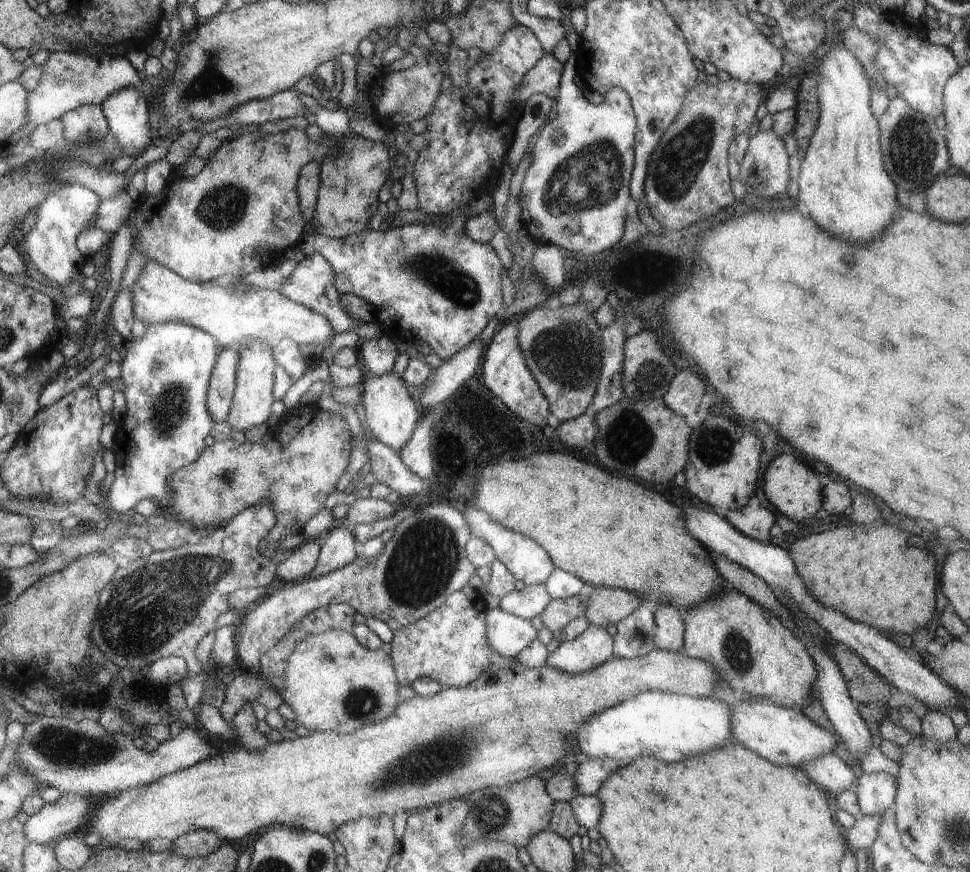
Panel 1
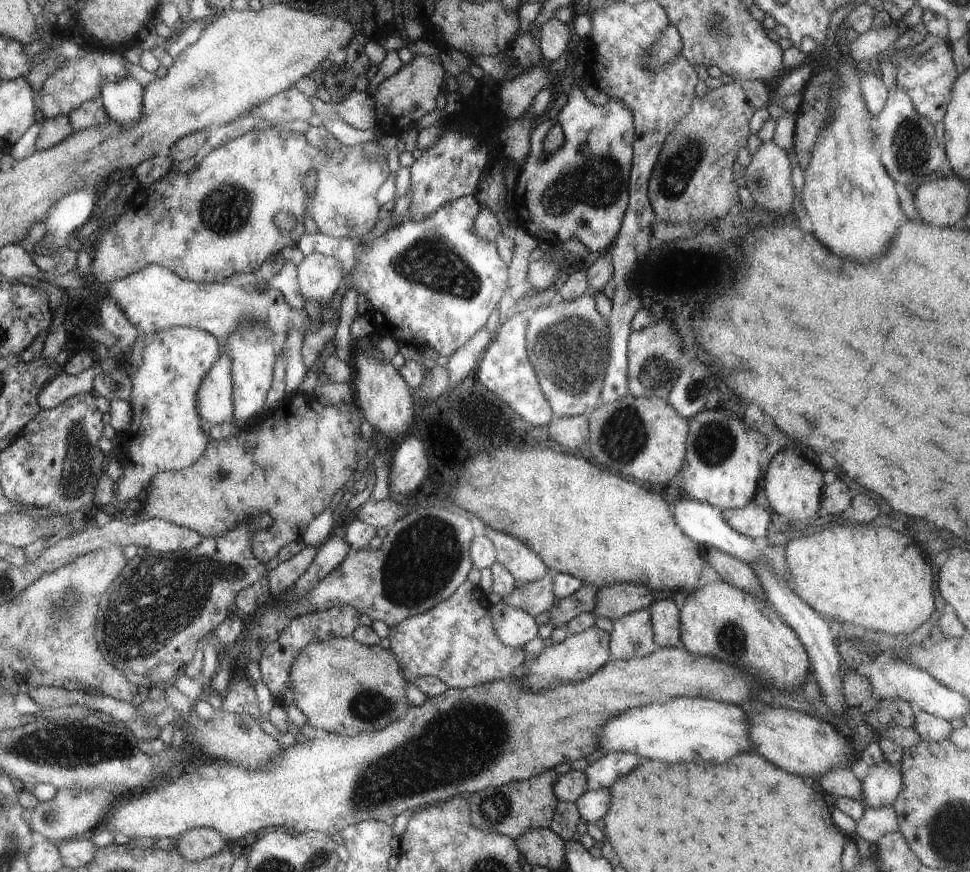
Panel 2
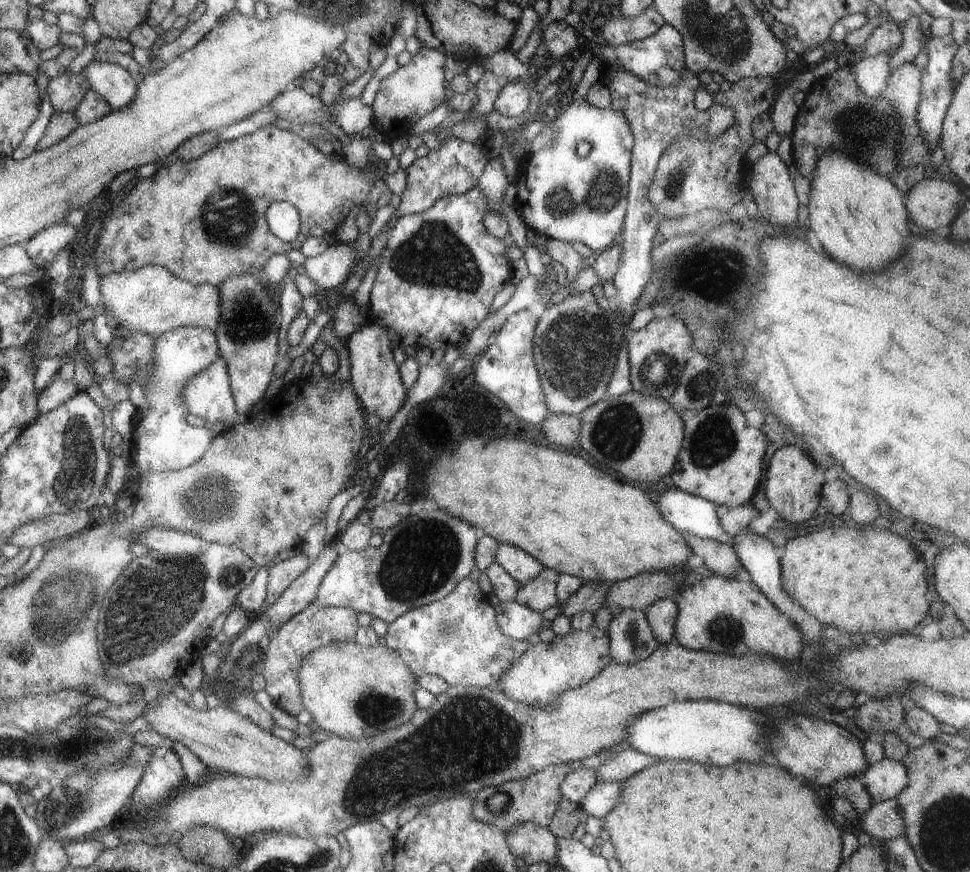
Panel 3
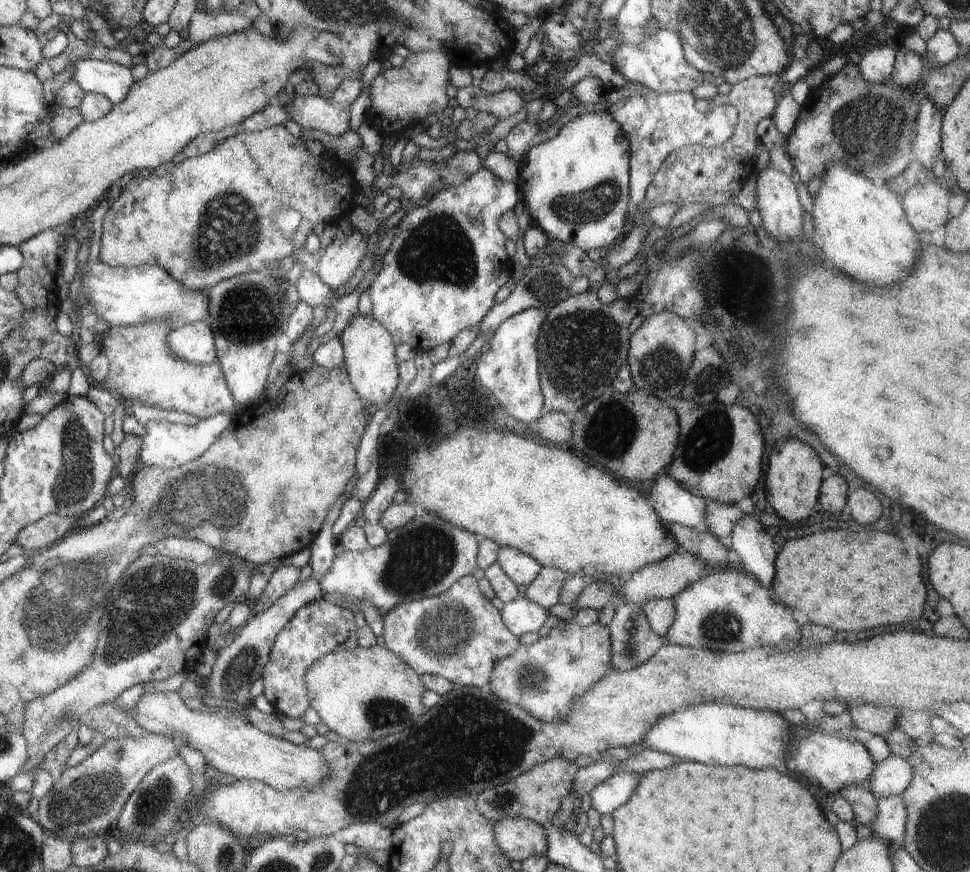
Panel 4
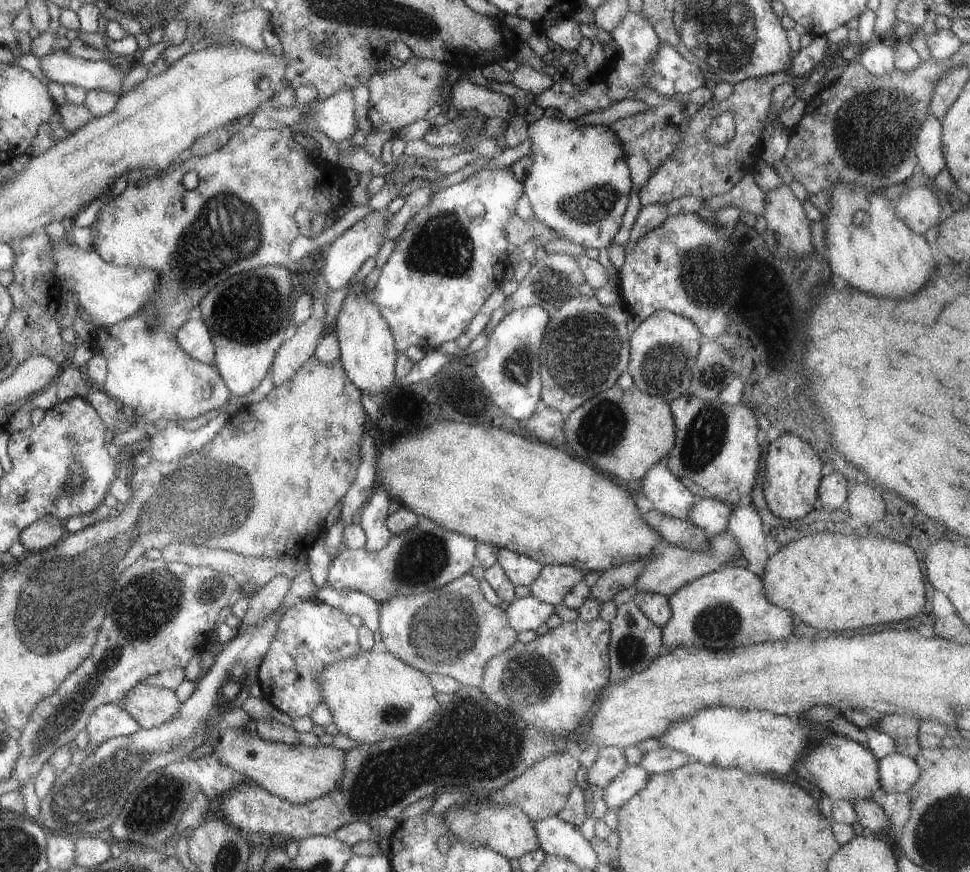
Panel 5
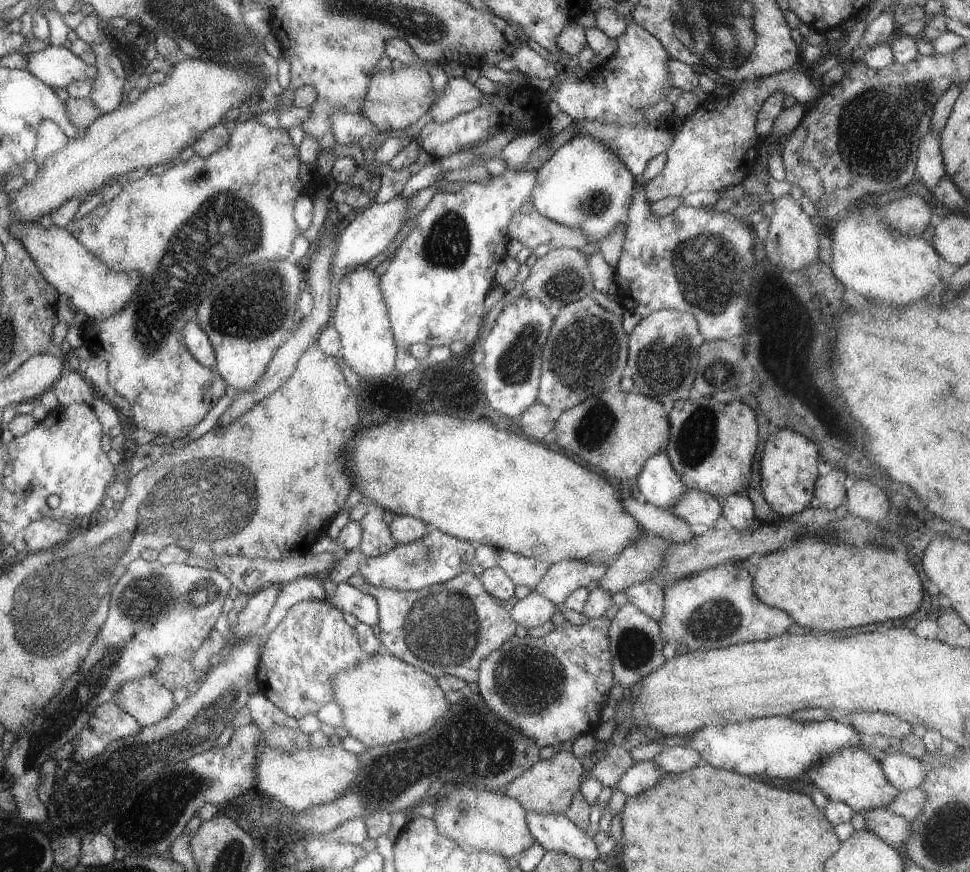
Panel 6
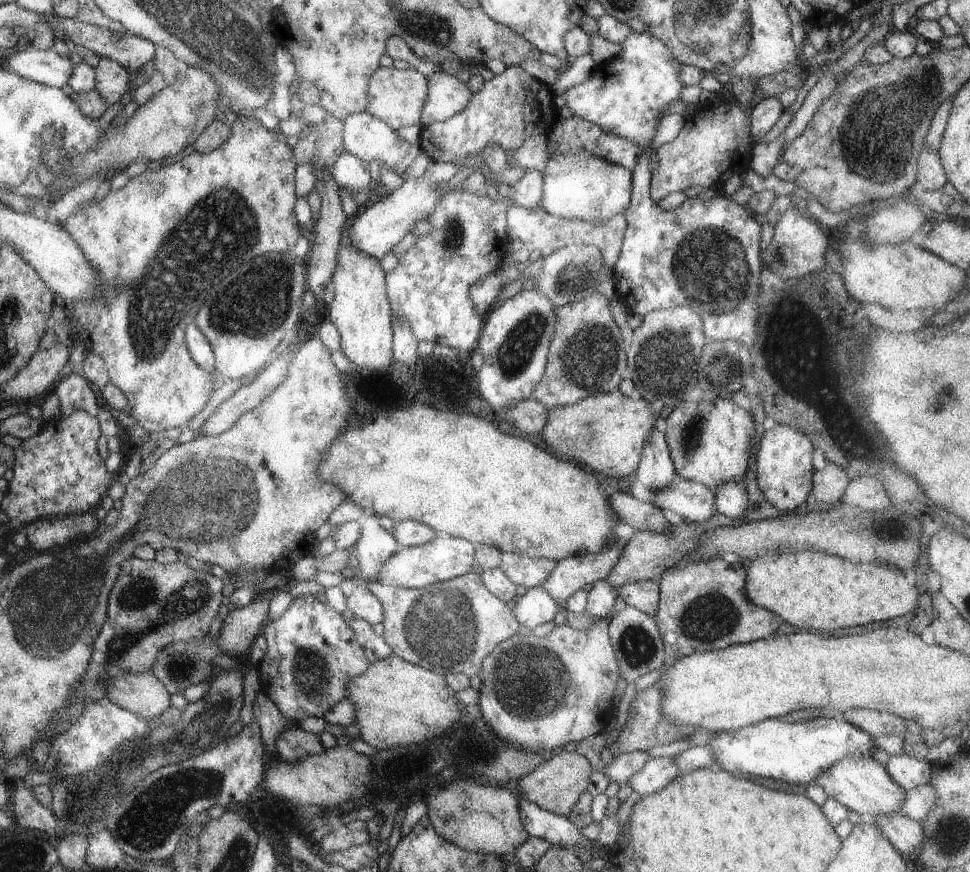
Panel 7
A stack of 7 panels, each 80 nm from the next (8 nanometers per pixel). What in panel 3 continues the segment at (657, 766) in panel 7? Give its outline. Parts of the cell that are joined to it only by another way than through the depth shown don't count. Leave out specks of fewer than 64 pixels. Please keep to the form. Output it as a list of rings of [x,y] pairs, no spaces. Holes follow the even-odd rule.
[[[597,781],[583,795],[578,805],[587,816],[602,820],[617,804],[623,781]]]

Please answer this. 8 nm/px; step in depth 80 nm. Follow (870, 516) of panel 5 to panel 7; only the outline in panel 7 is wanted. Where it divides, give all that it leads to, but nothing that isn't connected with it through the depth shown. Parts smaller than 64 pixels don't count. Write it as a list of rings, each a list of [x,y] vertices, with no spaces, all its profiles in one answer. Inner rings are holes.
[[[857,476],[850,479],[841,500],[863,512],[882,511],[890,505],[883,486],[875,478],[869,478],[869,476]]]

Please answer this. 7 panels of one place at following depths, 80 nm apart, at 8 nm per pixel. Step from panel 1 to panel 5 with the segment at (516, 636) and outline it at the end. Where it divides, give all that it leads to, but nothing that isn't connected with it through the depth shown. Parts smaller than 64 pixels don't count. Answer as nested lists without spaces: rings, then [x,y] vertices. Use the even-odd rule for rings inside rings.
[[[533,595],[514,599],[504,610],[510,627],[517,633],[522,630],[533,630],[553,614],[553,607],[549,603],[537,600]]]

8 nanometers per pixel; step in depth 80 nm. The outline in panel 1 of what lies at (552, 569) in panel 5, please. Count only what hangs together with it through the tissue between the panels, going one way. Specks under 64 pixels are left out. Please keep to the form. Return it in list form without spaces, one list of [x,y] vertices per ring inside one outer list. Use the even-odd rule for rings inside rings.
[[[537,583],[525,585],[521,590],[511,590],[499,599],[498,607],[513,616],[531,620],[547,606],[551,599],[544,583]]]

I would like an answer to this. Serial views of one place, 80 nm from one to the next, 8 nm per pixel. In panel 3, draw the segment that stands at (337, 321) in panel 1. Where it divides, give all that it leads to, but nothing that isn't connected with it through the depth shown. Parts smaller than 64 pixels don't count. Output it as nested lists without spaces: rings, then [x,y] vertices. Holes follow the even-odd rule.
[[[331,243],[323,252],[306,257],[299,272],[312,280],[318,292],[340,286],[354,266],[355,252],[352,243]]]

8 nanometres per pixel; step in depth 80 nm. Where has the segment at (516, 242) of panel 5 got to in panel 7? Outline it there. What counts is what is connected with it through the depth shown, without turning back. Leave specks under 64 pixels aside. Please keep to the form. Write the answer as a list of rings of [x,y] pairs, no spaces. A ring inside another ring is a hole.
[[[511,205],[506,212],[506,233],[508,238],[520,240],[529,253],[550,248],[552,251],[567,245],[595,245],[602,254],[603,260],[613,266],[620,252],[623,233],[626,229],[625,214],[614,214],[605,220],[590,221],[568,219],[549,214],[539,207],[518,207]]]

